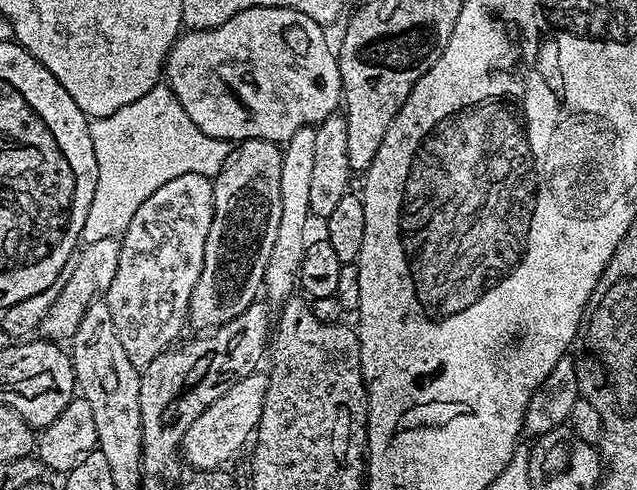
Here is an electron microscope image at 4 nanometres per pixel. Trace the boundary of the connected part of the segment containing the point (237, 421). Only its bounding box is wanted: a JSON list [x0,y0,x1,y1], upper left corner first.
[182,371,268,470]

